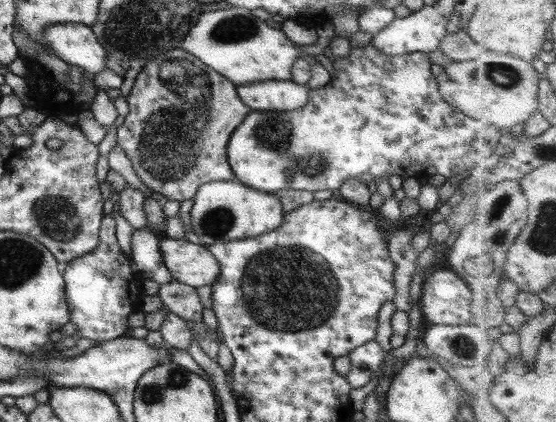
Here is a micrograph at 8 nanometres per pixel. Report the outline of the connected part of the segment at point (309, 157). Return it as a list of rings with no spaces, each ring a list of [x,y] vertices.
[[[370,43],[361,48],[353,48],[347,57],[336,57],[332,63],[333,76],[327,85],[310,89],[308,102],[299,108],[299,110],[287,111],[285,113],[275,113],[275,111],[251,111],[238,127],[231,133],[229,141],[227,141],[226,157],[231,168],[231,172],[235,175],[235,179],[242,185],[265,194],[273,194],[281,189],[295,189],[309,191],[314,193],[320,190],[339,189],[341,183],[345,183],[345,179],[357,179],[359,183],[367,185],[370,181],[374,181],[380,177],[391,179],[391,176],[400,177],[402,180],[406,178],[429,178],[434,175],[440,175],[444,178],[457,177],[461,178],[471,171],[479,160],[489,160],[497,151],[501,142],[503,131],[495,127],[494,124],[488,122],[479,122],[470,119],[465,115],[450,107],[448,103],[443,101],[439,95],[438,85],[433,73],[429,70],[430,62],[426,53],[415,52],[412,55],[385,55],[377,51]]]

